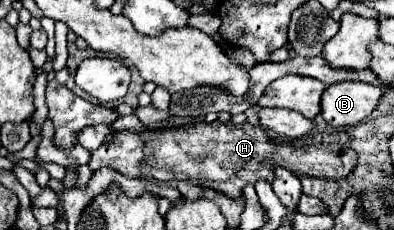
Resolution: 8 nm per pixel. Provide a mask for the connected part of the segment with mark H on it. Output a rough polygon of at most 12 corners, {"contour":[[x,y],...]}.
{"contour":[[200,121],[118,131],[90,155],[130,179],[240,197],[272,167],[330,181],[340,145],[272,145],[264,127]]}

